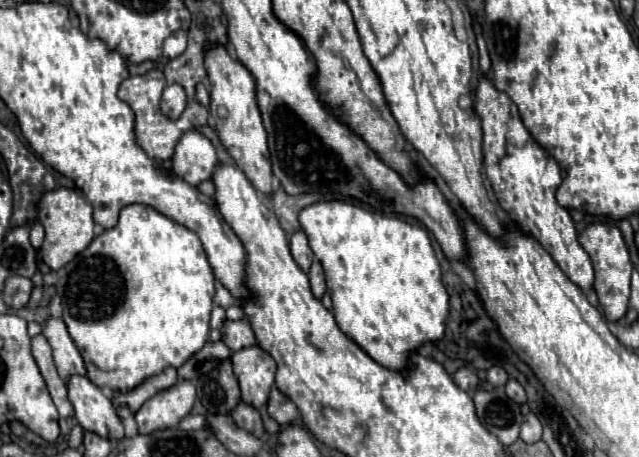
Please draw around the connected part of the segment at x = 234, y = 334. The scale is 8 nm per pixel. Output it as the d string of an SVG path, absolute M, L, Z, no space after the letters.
M241 319L241 321L225 321L223 327L221 327L221 335L223 335L223 343L235 353L239 349L245 349L245 347L251 347L257 343L247 319Z

